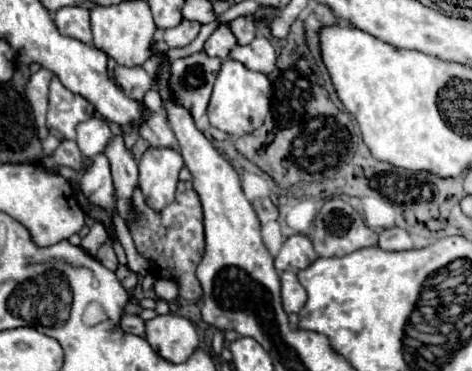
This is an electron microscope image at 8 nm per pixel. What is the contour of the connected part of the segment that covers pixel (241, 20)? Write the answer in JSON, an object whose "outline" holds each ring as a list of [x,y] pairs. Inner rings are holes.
{"outline":[[[237,17],[229,23],[233,35],[237,37],[237,43],[239,45],[247,45],[253,41],[253,37],[257,35],[257,25],[251,17]]]}

